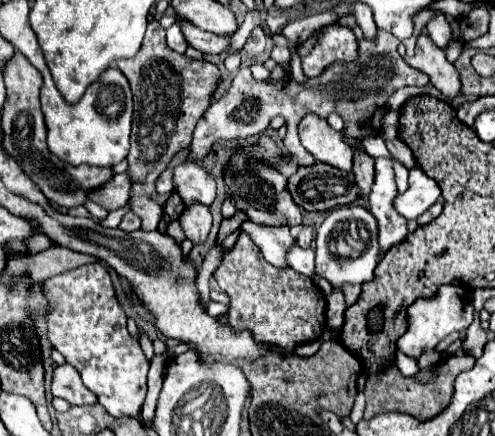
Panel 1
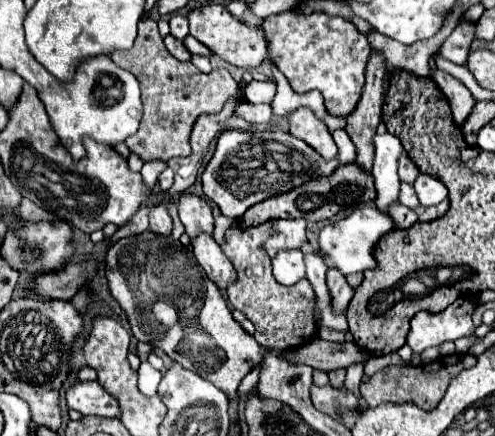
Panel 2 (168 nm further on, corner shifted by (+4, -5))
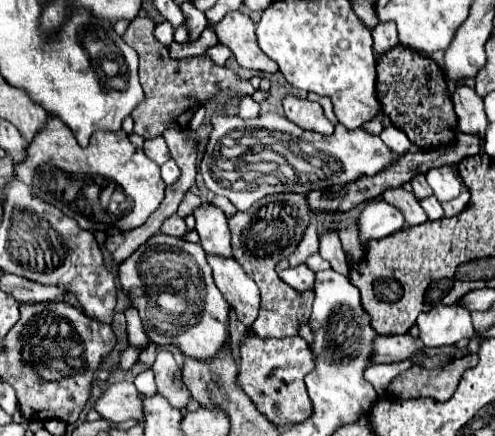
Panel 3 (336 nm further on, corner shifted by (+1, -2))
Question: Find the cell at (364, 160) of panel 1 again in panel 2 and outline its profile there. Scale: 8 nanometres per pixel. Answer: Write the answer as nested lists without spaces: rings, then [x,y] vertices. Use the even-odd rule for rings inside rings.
[[[376,53],[370,55],[370,61],[366,65],[366,85],[362,91],[362,97],[354,109],[346,117],[346,131],[350,139],[356,145],[356,165],[364,169],[366,173],[372,171],[374,161],[374,143],[372,137],[376,135],[376,127],[382,121],[382,103],[384,103],[384,59]]]

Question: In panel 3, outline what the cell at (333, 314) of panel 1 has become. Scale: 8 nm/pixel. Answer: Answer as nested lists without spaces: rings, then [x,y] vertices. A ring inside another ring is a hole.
[[[327,230],[319,236],[319,254],[331,262],[331,268],[343,276],[349,274],[349,266],[345,260],[345,252],[341,248],[341,240],[337,230]]]

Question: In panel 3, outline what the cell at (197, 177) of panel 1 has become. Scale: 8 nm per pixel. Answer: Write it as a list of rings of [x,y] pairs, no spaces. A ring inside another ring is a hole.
[[[203,204],[193,212],[197,220],[197,234],[199,234],[199,244],[207,254],[221,256],[221,258],[231,258],[231,244],[229,244],[229,228],[227,228],[227,218],[225,214],[215,208],[213,204]]]

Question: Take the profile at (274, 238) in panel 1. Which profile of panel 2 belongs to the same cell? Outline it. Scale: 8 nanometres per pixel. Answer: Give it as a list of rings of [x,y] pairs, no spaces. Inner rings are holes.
[[[288,249],[276,253],[272,259],[272,269],[274,277],[282,285],[294,285],[304,277],[304,261],[302,261],[302,251],[300,249]]]

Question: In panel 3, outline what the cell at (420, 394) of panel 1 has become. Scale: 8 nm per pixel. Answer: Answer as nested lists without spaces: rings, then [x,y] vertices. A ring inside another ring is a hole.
[[[465,354],[461,358],[453,358],[449,364],[445,364],[439,370],[425,370],[417,364],[409,368],[407,372],[395,376],[387,388],[387,396],[391,398],[435,398],[437,402],[449,400],[457,384],[467,368],[473,368],[477,364],[477,354]]]

